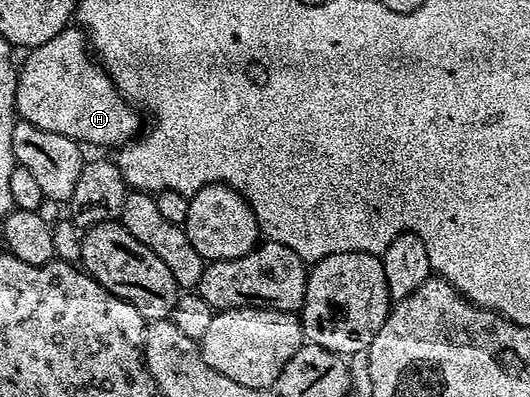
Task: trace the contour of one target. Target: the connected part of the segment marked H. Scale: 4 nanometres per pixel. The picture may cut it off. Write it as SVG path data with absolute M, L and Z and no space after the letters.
M79 27L62 29L50 42L42 42L25 56L28 57L19 65L16 78L19 119L50 130L50 134L66 134L66 138L84 146L101 144L115 149L136 139L141 131L141 113L124 99L112 77L94 59L88 38Z

